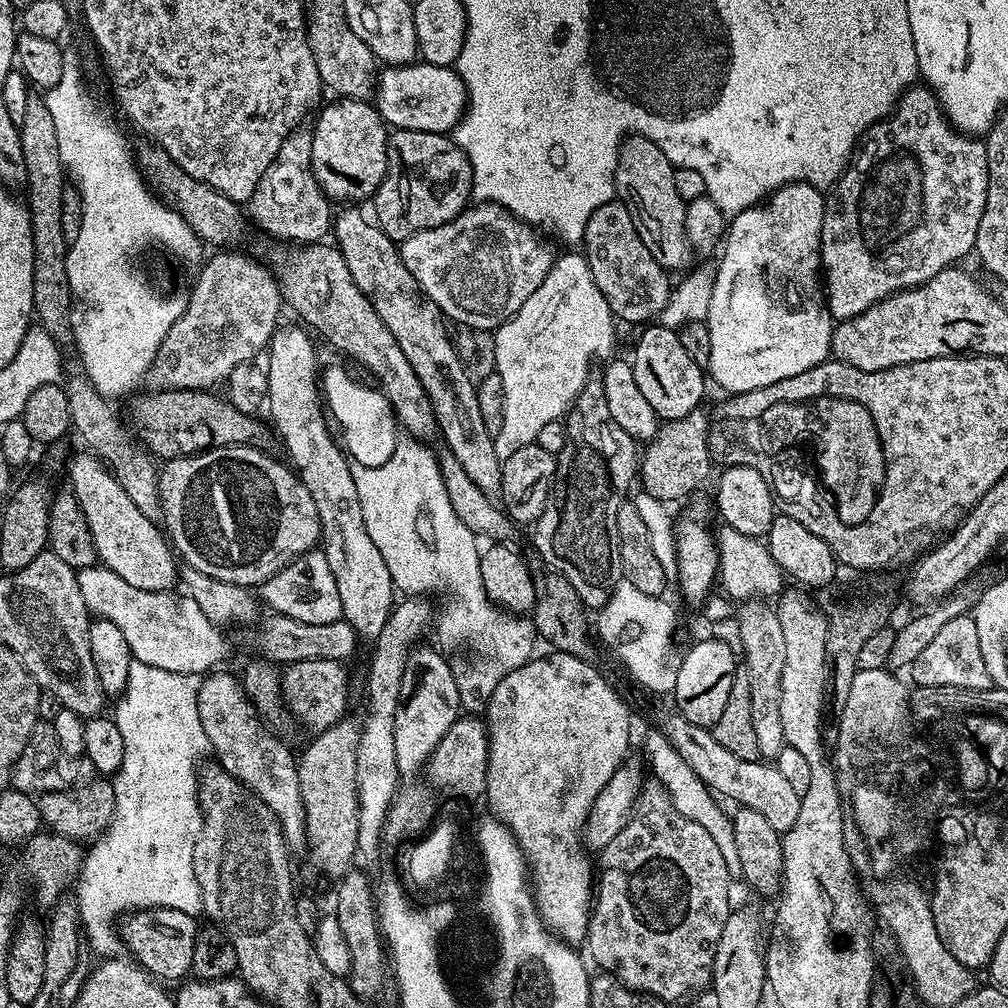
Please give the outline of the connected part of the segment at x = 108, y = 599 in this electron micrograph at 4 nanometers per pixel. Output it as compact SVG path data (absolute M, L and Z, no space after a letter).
M103 566L81 568L76 577L78 590L82 590L82 602L86 602L89 613L101 620L114 622L114 626L122 630L135 663L194 677L223 665L220 663L228 652L228 644L220 633L223 631L206 618L194 598L176 590L138 590L138 586L122 582L118 574Z

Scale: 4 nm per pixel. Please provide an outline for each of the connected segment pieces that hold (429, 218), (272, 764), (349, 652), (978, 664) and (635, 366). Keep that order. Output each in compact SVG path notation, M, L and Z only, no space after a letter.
M397 128L388 138L386 174L374 197L374 220L391 240L402 242L416 232L450 222L464 211L471 190L472 169L451 135Z
M224 670L205 675L196 689L198 718L202 718L202 730L208 739L211 755L220 767L225 768L274 813L289 849L293 853L303 853L306 848L304 807L302 790L298 790L297 757L294 752L292 756L291 750L276 737L279 735L261 720L252 699L246 694L241 677L220 671Z
M268 614L268 617L262 620L259 621L260 629L256 632L256 648L260 651L257 653L278 666L318 658L348 662L356 652L357 634L343 619L338 622L298 622L298 618Z
M969 614L950 618L942 630L938 630L926 650L918 654L910 669L911 683L922 688L969 688L970 690L986 690L993 687L990 670L986 670L986 662L982 659L982 646L978 646L978 626L975 615Z
M656 322L645 327L641 332L644 333L637 338L636 349L633 350L632 356L630 355L634 379L638 381L638 390L642 390L646 402L654 406L657 417L661 421L686 418L686 414L701 407L704 376L706 380L705 369L697 366L694 358L686 354L682 342L678 342L676 329L663 328L659 322Z

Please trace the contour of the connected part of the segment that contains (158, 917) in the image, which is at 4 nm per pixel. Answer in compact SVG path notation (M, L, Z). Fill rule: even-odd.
M141 908L127 913L123 917L118 928L118 935L123 947L129 948L133 952L131 955L134 957L135 963L139 964L149 976L159 978L161 981L176 980L175 982L180 982L192 971L197 931L197 917L186 914L182 910Z

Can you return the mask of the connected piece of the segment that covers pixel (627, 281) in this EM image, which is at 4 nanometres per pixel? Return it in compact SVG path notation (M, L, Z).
M612 199L606 206L598 206L598 210L590 214L582 252L588 258L590 274L594 274L598 290L602 290L602 298L606 298L617 321L644 326L659 317L662 306L666 306L668 301L669 273L661 264L654 262L654 254L646 250L646 242L642 242L630 210L619 199Z

